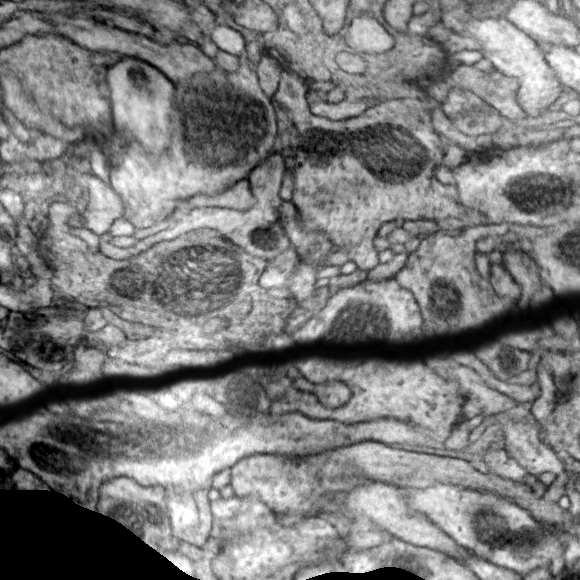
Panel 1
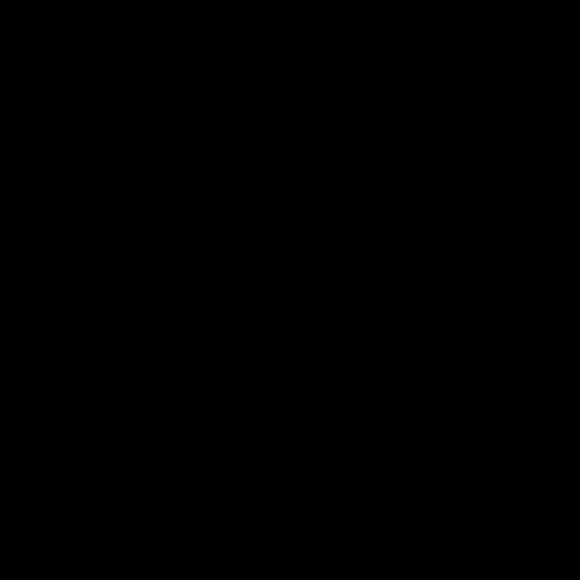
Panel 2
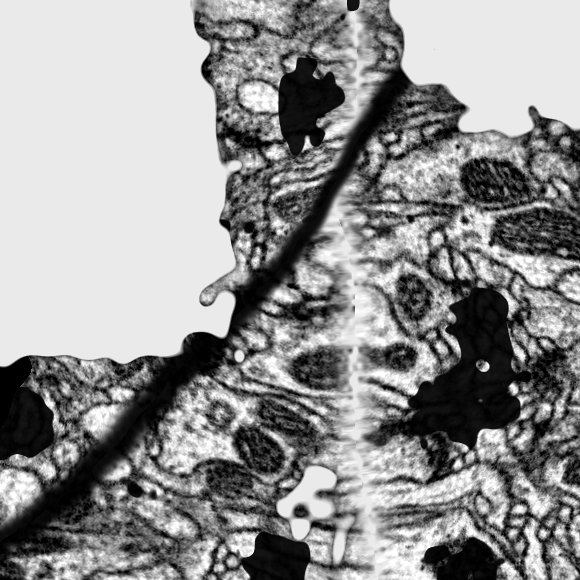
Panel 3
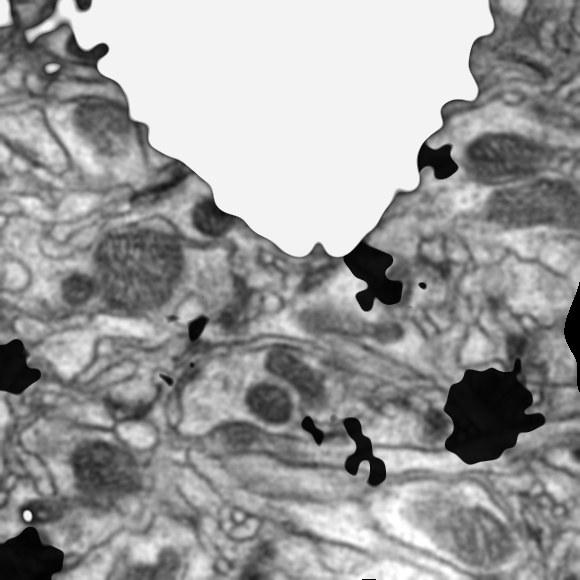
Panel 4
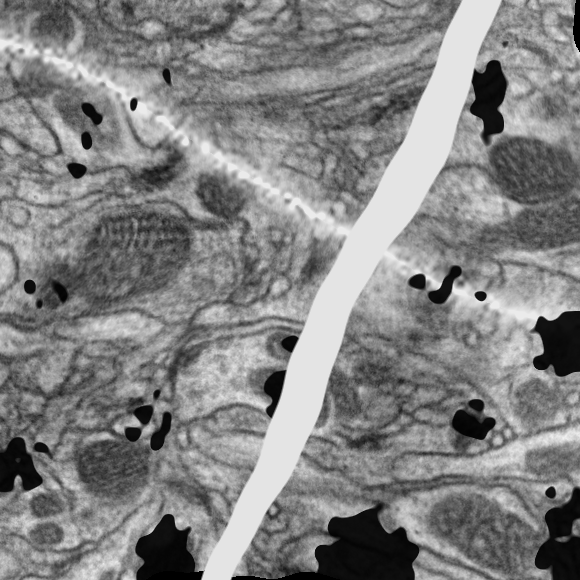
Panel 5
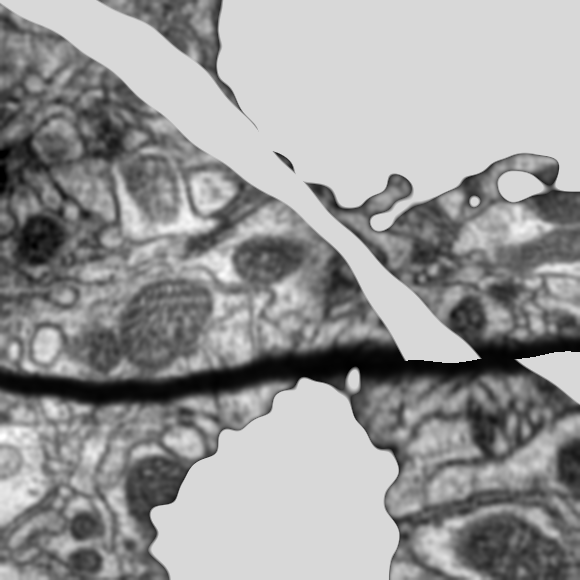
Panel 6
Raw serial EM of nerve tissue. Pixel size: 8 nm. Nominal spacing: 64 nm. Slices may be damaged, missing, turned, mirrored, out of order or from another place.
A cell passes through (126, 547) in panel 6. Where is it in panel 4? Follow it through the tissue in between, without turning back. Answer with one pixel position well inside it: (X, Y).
(89, 465)

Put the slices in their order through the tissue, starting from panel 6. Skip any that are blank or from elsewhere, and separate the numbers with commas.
6, 5, 4, 3, 1

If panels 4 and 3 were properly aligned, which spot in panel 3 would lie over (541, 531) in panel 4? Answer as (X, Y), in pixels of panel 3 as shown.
(524, 551)

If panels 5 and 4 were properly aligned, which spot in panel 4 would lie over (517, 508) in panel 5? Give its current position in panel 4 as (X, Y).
(484, 500)

